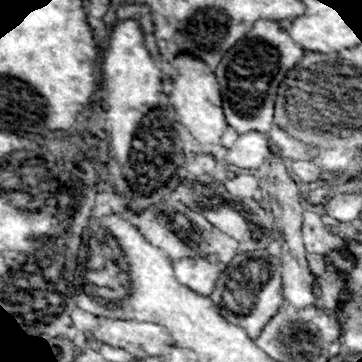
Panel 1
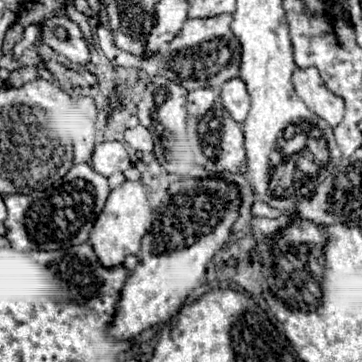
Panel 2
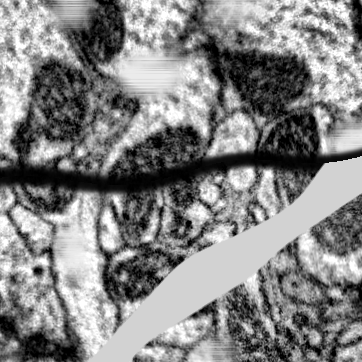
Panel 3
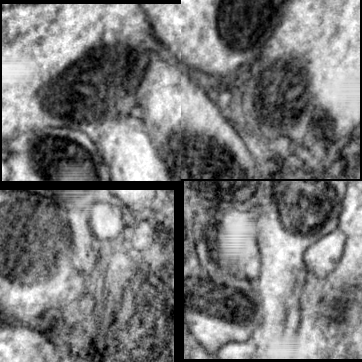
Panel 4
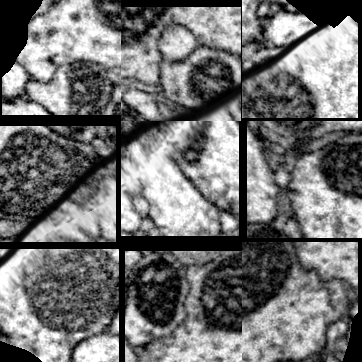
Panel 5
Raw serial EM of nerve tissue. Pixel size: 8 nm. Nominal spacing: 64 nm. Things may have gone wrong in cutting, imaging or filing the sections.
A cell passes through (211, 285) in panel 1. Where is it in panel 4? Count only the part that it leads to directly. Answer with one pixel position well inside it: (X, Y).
(249, 261)

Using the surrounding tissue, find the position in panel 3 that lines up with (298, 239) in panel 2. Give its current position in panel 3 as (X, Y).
(54, 132)

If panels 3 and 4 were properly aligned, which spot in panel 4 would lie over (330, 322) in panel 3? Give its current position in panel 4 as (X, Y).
(45, 333)

